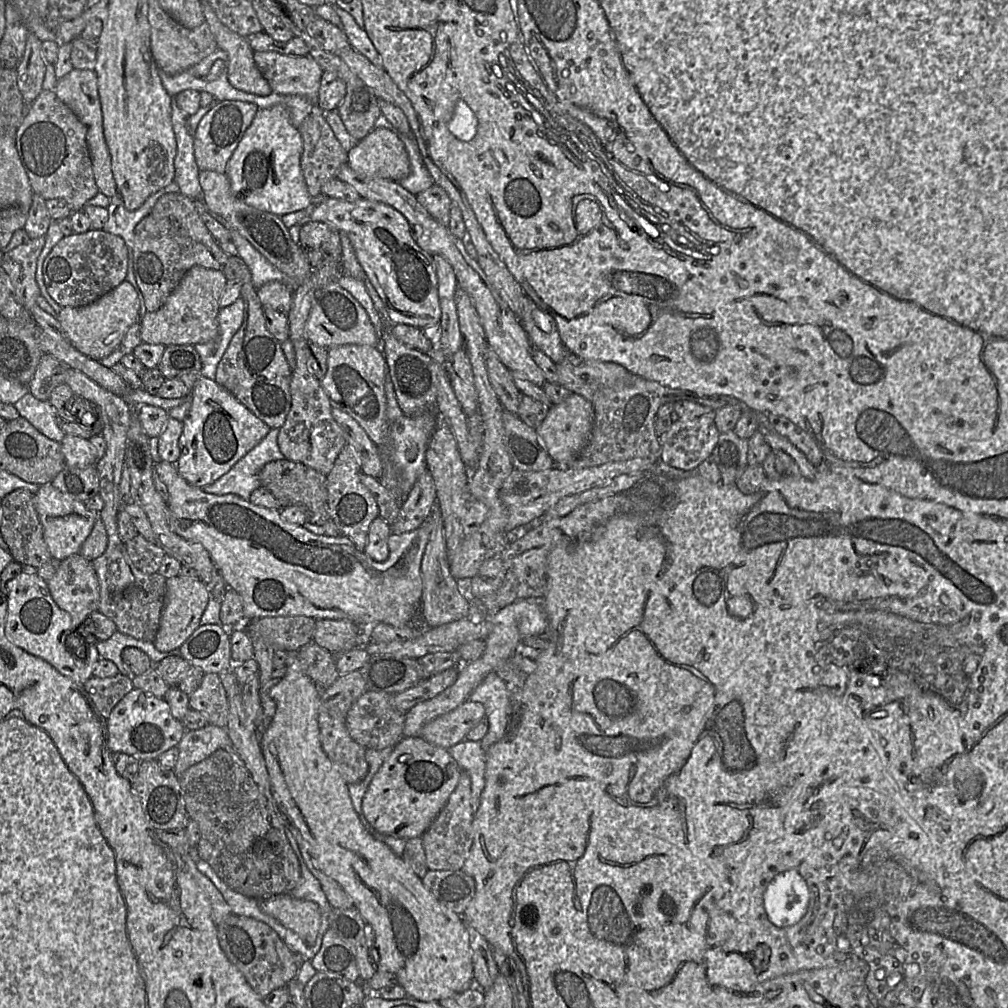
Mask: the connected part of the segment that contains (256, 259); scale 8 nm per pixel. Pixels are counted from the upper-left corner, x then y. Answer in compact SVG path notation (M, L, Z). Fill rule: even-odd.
M230 230L230 234L232 243L237 248L238 256L243 259L250 269L252 284L256 289L266 283L277 281L287 285L293 292L295 291L296 283L271 264L239 232Z

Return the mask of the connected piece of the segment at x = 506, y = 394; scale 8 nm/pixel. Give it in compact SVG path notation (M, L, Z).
M489 346L486 349L485 363L490 384L503 409L517 414L520 392L513 382L511 372Z

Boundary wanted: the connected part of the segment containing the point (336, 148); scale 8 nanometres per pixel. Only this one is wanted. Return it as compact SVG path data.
M320 110L305 118L298 129L303 141L301 170L309 194L318 197L323 184L336 178L341 166L346 164L347 152Z

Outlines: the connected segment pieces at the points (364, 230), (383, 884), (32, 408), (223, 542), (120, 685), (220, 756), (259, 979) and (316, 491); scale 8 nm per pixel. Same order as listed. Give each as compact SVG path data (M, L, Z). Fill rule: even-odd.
M326 197L308 209L311 214L305 222L323 222L348 236L367 280L382 300L392 323L424 329L440 322L433 255L418 246L407 219L400 212L387 204L363 198L345 202Z
M299 651L288 652L288 654L285 676L269 691L271 698L276 703L276 712L260 741L271 785L276 793L276 800L283 807L285 813L292 819L293 824L300 831L302 839L308 843L309 852L316 867L326 876L334 879L345 890L352 899L353 906L358 909L369 926L371 930L371 946L375 950L374 963L377 966L377 970L393 973L397 978L397 983L406 991L406 996L423 1002L439 1002L442 999L449 998L474 987L470 937L468 926L463 916L453 912L439 902L438 899L426 889L422 880L413 872L403 858L396 855L385 843L374 838L370 831L362 824L359 815L353 807L348 790L348 783L345 782L336 765L329 759L322 748L318 723L321 691L319 691L310 676L303 669L303 665L299 660Z
M28 393L13 405L20 417L28 420L48 438L60 442L66 435L56 421L55 408L48 401L40 401Z
M160 461L155 463L155 471L168 488L167 506L172 529L184 539L200 544L209 553L228 588L243 598L243 620L307 616L313 619L346 619L356 625L386 623L394 627L404 627L417 617L423 594L421 561L430 533L440 518L437 499L433 511L421 527L389 536L389 556L386 560L377 562L360 551L344 535L317 535L303 526L285 521L278 510L256 506L233 494L208 494L201 488L188 484L179 475L175 464Z
M118 674L108 678L93 676L82 685L82 688L100 716L106 720L117 703L135 687L130 678Z
M219 749L208 758L189 767L179 776L186 811L198 824L200 839L196 849L216 874L235 892L252 899L266 899L292 891L299 883L301 868L280 822L280 814L273 813L268 800L254 782L251 774L236 753Z
M231 913L217 925L217 932L220 947L228 960L262 999L273 990L286 988L296 977L302 959L266 923Z
M287 459L265 464L258 473L260 486L268 490L282 507L300 506L306 510L307 522L323 526L331 519L327 497L326 477L302 463Z

